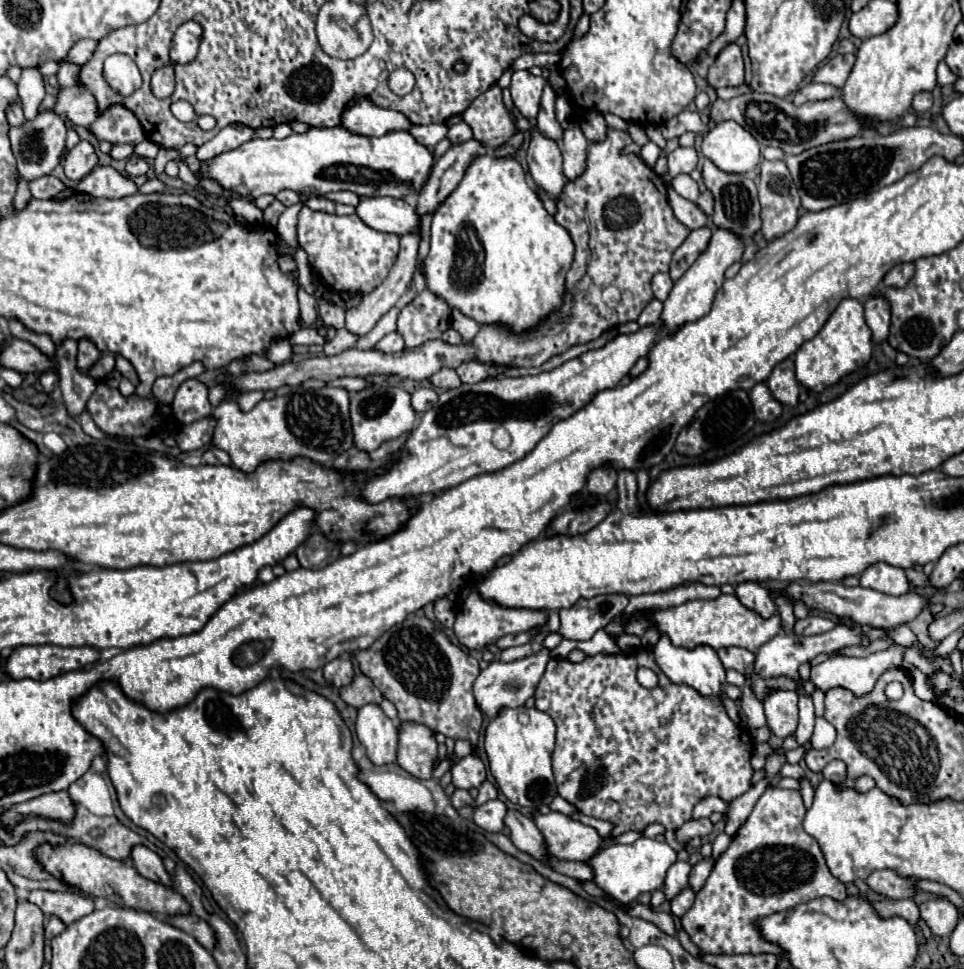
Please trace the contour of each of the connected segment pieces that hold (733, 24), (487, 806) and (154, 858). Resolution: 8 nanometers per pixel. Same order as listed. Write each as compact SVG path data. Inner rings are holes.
M734 1L732 3L732 9L728 11L728 17L726 17L726 31L710 43L710 47L706 49L710 57L716 57L726 45L730 43L736 43L736 39L744 33L744 25L746 25L746 7L744 7L744 1Z
M492 799L492 801L486 801L484 805L478 805L474 809L472 819L484 831L500 833L504 831L504 815L506 815L506 805L500 799Z
M136 845L130 851L130 859L132 859L134 867L138 869L138 873L144 875L146 879L152 879L152 881L158 881L164 885L172 885L172 879L164 869L162 859L152 849L148 849L144 845Z

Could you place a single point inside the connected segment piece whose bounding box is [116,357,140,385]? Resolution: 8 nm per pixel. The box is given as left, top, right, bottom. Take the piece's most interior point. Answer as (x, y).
(125, 367)

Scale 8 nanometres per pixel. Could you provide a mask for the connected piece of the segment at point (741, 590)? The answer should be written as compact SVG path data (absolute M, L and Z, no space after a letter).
M748 581L748 583L740 583L736 587L736 597L750 609L754 609L756 613L760 613L762 617L770 617L776 613L776 605L768 593L766 587L762 587L760 583Z

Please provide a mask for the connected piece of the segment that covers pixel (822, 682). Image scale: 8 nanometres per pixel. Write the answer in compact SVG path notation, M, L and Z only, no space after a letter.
M892 643L888 649L876 651L876 653L868 655L868 657L864 657L864 659L842 657L842 655L830 657L830 659L822 661L820 665L814 665L814 667L810 669L810 677L808 677L808 679L810 679L818 689L822 689L822 691L828 691L828 689L832 689L832 687L846 687L846 689L850 689L850 691L856 693L856 695L864 695L864 693L870 693L870 691L874 689L876 679L878 679L886 669L890 669L890 667L902 667L902 665L904 665L904 651L906 651L906 649L908 649L908 647L904 647L904 645Z

